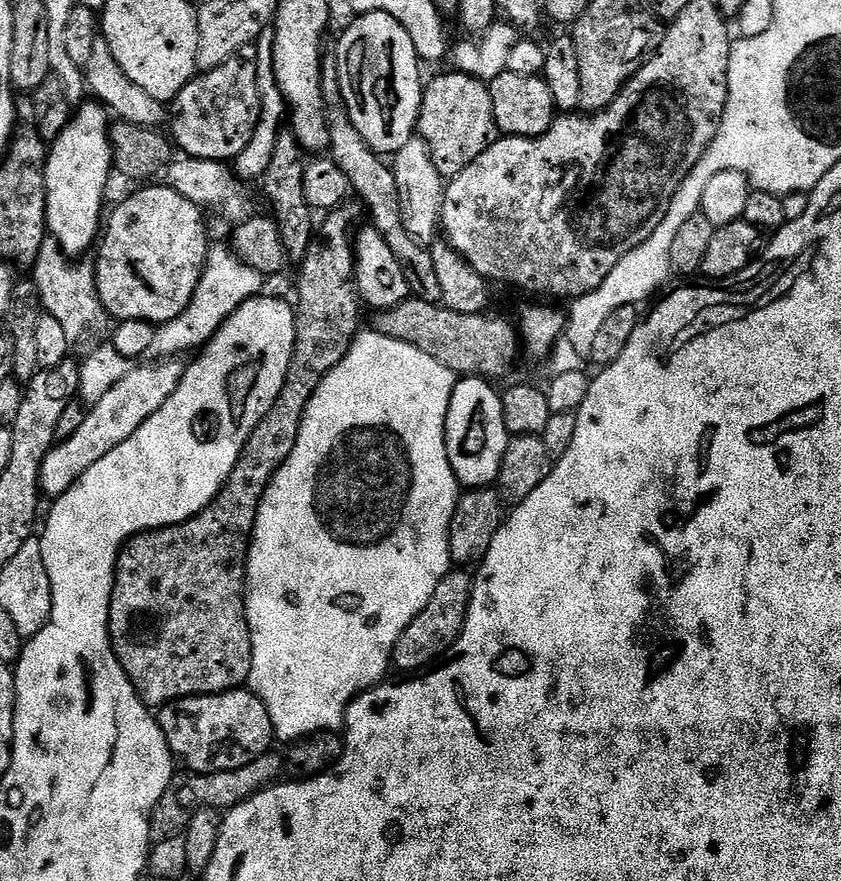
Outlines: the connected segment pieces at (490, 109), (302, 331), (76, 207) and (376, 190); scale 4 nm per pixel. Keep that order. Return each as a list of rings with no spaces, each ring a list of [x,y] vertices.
[[[448,70],[445,76],[436,76],[432,81],[425,83],[420,98],[420,117],[416,123],[419,139],[428,143],[430,154],[434,158],[434,166],[445,178],[451,178],[462,174],[474,158],[478,158],[497,139],[498,129],[494,118],[494,106],[490,106],[490,94],[485,81],[477,76],[467,76],[464,72]]]
[[[341,206],[335,210],[329,211],[328,216],[324,221],[319,221],[318,227],[315,229],[312,241],[310,242],[310,250],[306,250],[304,259],[299,261],[298,268],[300,268],[300,277],[296,280],[296,300],[294,299],[294,311],[296,313],[296,341],[294,342],[294,354],[290,358],[290,370],[286,370],[286,382],[282,386],[282,394],[278,394],[278,398],[274,398],[274,406],[270,406],[270,410],[266,414],[266,418],[262,418],[262,422],[258,422],[258,426],[250,434],[250,438],[246,442],[246,446],[242,450],[242,454],[237,458],[234,470],[226,478],[226,482],[220,487],[220,493],[210,501],[206,507],[199,512],[194,518],[190,518],[186,522],[181,524],[175,524],[169,528],[158,528],[155,530],[145,531],[143,534],[133,535],[132,539],[120,549],[120,556],[116,560],[116,581],[112,587],[112,601],[110,602],[110,618],[108,619],[108,632],[112,635],[112,649],[116,652],[118,662],[122,666],[122,670],[126,670],[126,674],[130,678],[130,682],[134,686],[134,690],[140,695],[141,700],[148,705],[149,709],[159,710],[164,705],[170,703],[172,700],[185,700],[188,696],[215,696],[221,692],[230,692],[233,688],[239,688],[247,685],[248,675],[252,669],[252,631],[248,629],[248,614],[244,611],[244,602],[246,599],[246,581],[248,579],[248,546],[252,543],[252,531],[256,525],[256,519],[258,518],[258,510],[260,509],[260,503],[262,498],[266,494],[266,490],[270,486],[270,482],[274,478],[274,474],[279,470],[282,465],[286,462],[286,458],[290,458],[290,454],[294,450],[294,442],[298,442],[298,430],[302,426],[302,418],[304,417],[304,411],[306,406],[310,402],[310,398],[314,394],[314,390],[318,390],[318,386],[322,382],[322,378],[326,374],[330,374],[330,370],[334,370],[334,366],[338,366],[338,362],[342,362],[342,358],[346,358],[346,354],[350,350],[350,346],[356,340],[357,332],[361,331],[362,324],[360,324],[360,308],[362,309],[362,301],[360,293],[356,290],[356,250],[354,247],[354,227],[352,228],[352,212],[348,209],[348,206]]]
[[[85,102],[75,109],[71,120],[68,121],[66,130],[62,130],[60,137],[51,141],[48,150],[48,165],[46,166],[46,210],[48,211],[48,222],[46,225],[50,236],[56,239],[62,246],[65,254],[71,258],[80,258],[89,251],[88,247],[97,243],[98,237],[102,232],[102,216],[100,220],[100,211],[104,208],[104,191],[108,188],[108,175],[113,175],[114,165],[112,162],[112,142],[110,139],[110,116],[103,104],[99,102]]]
[[[328,54],[320,61],[322,70],[322,102],[328,123],[328,142],[330,159],[346,174],[349,189],[360,195],[362,203],[368,207],[371,227],[386,238],[386,246],[394,250],[394,258],[398,258],[398,266],[402,266],[402,274],[406,274],[409,293],[416,298],[439,297],[438,273],[434,271],[434,258],[425,245],[418,243],[406,232],[402,222],[402,210],[398,198],[398,186],[392,173],[389,161],[381,153],[374,151],[368,143],[354,130],[354,122],[350,122],[350,114],[346,110],[346,102],[342,94],[342,86],[338,78],[338,66],[335,55]]]

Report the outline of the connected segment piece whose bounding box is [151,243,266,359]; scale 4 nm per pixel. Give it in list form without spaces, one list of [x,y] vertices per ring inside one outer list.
[[[213,243],[208,249],[207,266],[190,305],[178,318],[157,327],[151,353],[163,359],[171,359],[185,355],[184,352],[188,350],[195,351],[203,347],[236,312],[238,306],[263,291],[263,284],[266,282],[261,273],[237,259],[227,243]]]

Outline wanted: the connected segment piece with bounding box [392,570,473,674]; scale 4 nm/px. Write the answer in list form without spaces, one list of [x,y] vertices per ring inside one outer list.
[[[448,571],[442,578],[442,582],[438,582],[438,590],[434,590],[434,598],[426,602],[426,610],[422,610],[422,614],[418,614],[418,618],[414,618],[410,626],[406,626],[402,638],[398,638],[392,651],[392,664],[404,671],[401,673],[416,674],[435,665],[445,652],[449,652],[462,634],[472,597],[473,582],[473,577],[469,573],[467,576],[464,572],[467,571]]]

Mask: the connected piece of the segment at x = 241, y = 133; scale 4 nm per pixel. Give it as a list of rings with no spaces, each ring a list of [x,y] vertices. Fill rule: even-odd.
[[[250,43],[242,46],[242,50],[238,50],[230,58],[226,58],[226,62],[193,76],[191,82],[167,105],[166,128],[175,147],[179,151],[181,148],[185,157],[232,162],[238,154],[242,154],[242,150],[246,150],[246,146],[250,146],[250,138],[254,138],[259,117],[258,58],[255,43]]]

